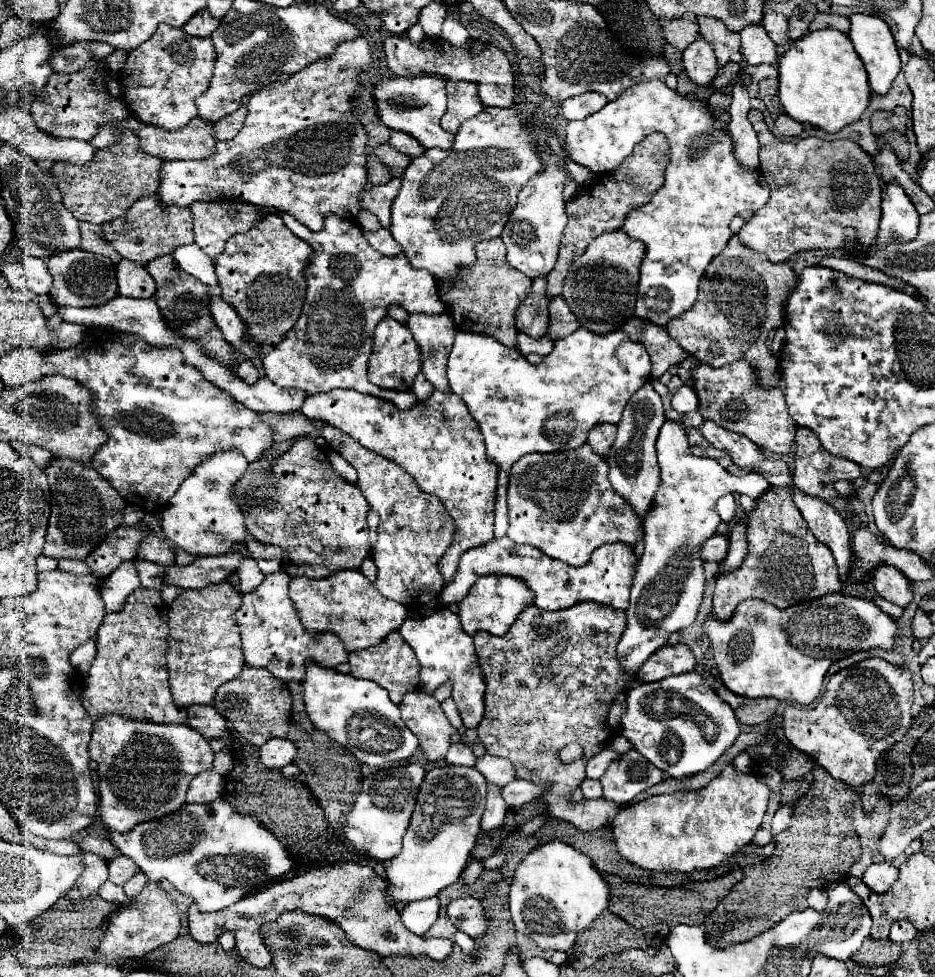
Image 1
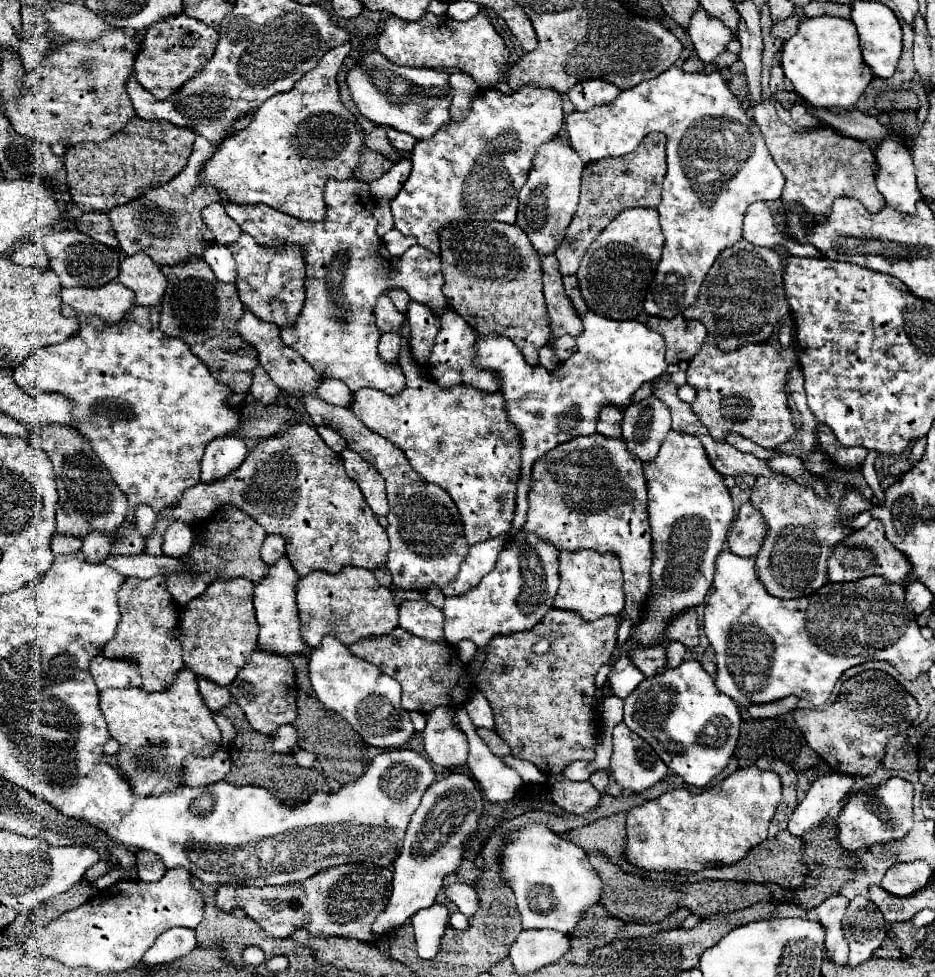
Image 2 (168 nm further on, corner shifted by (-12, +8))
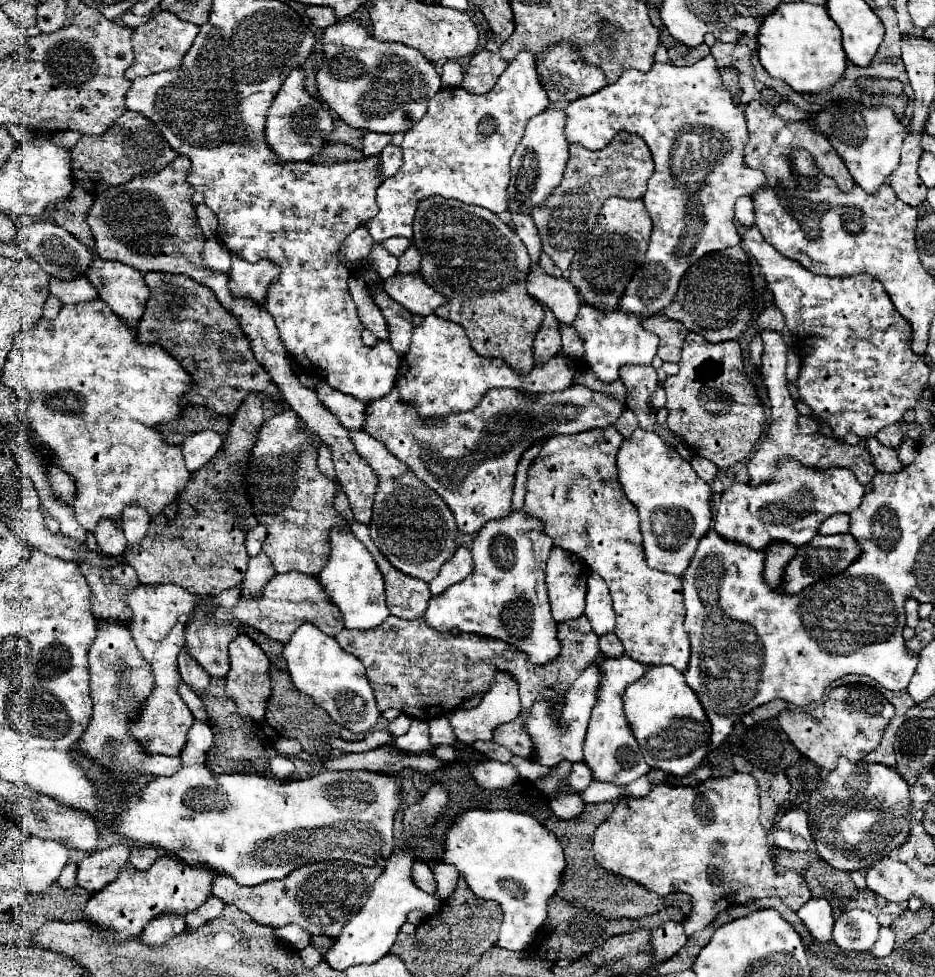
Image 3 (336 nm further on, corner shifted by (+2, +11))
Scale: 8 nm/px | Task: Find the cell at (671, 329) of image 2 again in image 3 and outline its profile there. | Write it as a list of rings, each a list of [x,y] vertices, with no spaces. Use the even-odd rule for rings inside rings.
[[[656,314],[656,316],[648,316],[642,320],[644,330],[654,332],[660,338],[660,346],[658,346],[658,356],[664,362],[678,362],[680,360],[680,352],[682,352],[682,342],[688,334],[688,330],[684,328],[682,322],[678,320],[670,320],[664,314]]]

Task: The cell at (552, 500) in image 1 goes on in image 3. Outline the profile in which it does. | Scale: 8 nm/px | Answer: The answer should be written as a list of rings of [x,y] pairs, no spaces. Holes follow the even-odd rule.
[[[614,426],[594,428],[578,434],[558,434],[546,440],[542,452],[528,468],[528,484],[522,512],[544,524],[544,532],[552,538],[554,546],[560,546],[580,556],[608,584],[616,612],[616,636],[624,644],[630,658],[654,666],[670,664],[678,670],[684,670],[688,666],[690,644],[684,632],[682,584],[676,576],[650,570],[646,566],[642,536],[638,528],[638,512],[634,504],[626,500],[626,494],[618,484],[616,454],[622,440],[622,434]]]

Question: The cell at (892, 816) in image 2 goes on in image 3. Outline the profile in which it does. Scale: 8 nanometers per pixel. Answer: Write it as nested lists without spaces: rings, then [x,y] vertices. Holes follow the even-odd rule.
[[[846,758],[838,760],[832,772],[822,772],[822,784],[810,796],[808,802],[808,826],[816,842],[818,854],[836,870],[850,872],[874,866],[878,860],[886,858],[894,848],[906,842],[912,820],[912,802],[906,780],[892,768],[882,764],[852,764]]]

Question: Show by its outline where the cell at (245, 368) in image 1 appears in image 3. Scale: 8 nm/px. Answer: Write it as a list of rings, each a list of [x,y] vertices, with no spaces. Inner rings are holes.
[[[252,392],[240,404],[232,420],[228,440],[224,442],[218,456],[214,456],[214,460],[210,460],[202,470],[192,474],[188,486],[182,492],[178,492],[172,508],[164,508],[162,514],[150,520],[148,536],[140,544],[134,544],[124,552],[124,560],[136,570],[138,580],[142,584],[166,584],[166,582],[178,584],[190,590],[192,594],[200,594],[200,596],[214,596],[214,594],[220,594],[222,590],[242,584],[246,576],[246,568],[248,568],[244,538],[246,538],[246,532],[258,524],[258,520],[254,518],[254,510],[246,500],[242,484],[244,484],[244,472],[248,466],[250,448],[254,446],[254,438],[262,422],[264,422],[264,402],[260,394]]]

